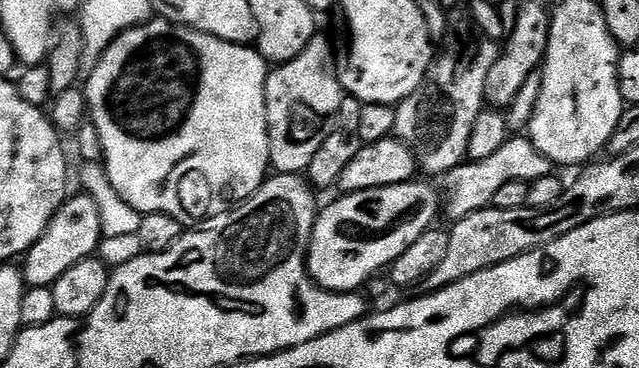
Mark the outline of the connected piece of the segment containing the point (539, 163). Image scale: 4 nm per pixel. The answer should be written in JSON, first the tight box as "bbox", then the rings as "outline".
{"bbox":[445,137,553,220],"outline":[[[508,137],[507,142],[501,144],[501,149],[493,152],[493,156],[476,162],[464,161],[445,175],[445,182],[447,182],[445,214],[448,214],[451,220],[468,218],[473,212],[488,209],[491,206],[493,196],[504,184],[509,184],[513,180],[532,183],[535,179],[549,176],[552,172],[553,163],[531,143],[530,137]]]}

